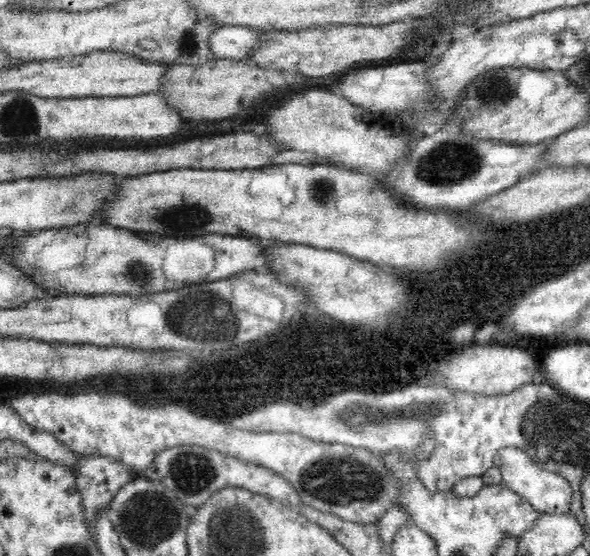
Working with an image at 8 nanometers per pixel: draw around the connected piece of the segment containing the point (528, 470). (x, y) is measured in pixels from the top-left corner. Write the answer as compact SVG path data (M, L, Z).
M502 449L495 456L495 466L497 466L502 475L502 482L528 501L534 510L548 514L568 514L571 512L573 499L573 488L567 478L560 476L555 472L550 472L544 464L535 462L522 449Z

